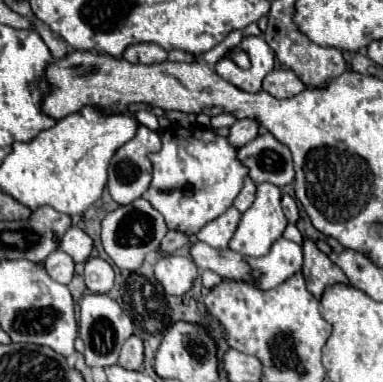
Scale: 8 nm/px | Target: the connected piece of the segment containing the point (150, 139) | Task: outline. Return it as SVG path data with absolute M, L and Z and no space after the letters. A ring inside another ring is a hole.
M139 125L135 137L113 155L107 187L119 205L129 205L147 191L151 179L151 163L147 155L159 149L159 135L145 125Z

